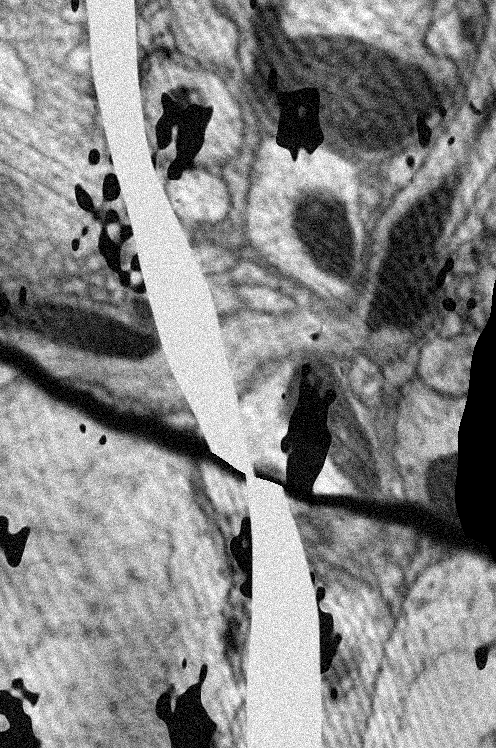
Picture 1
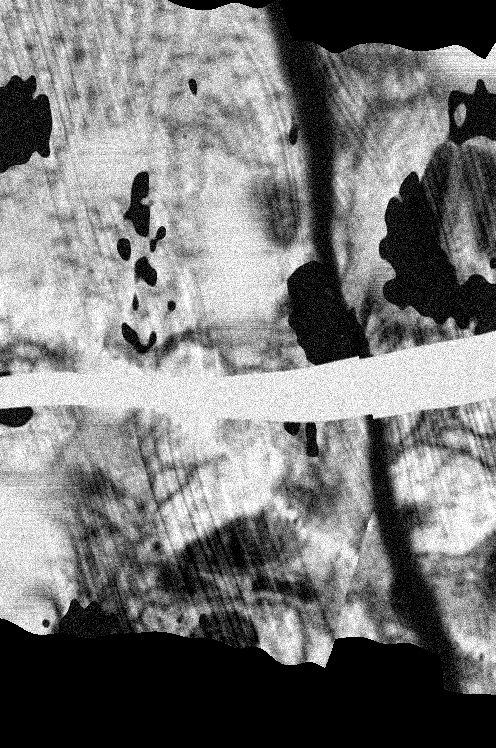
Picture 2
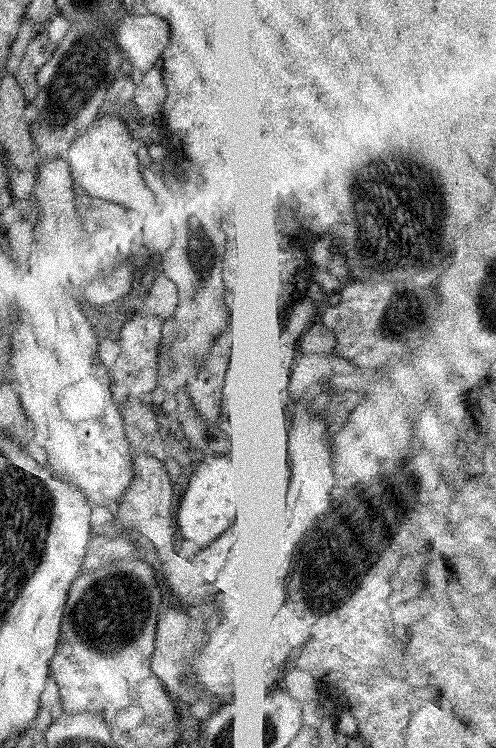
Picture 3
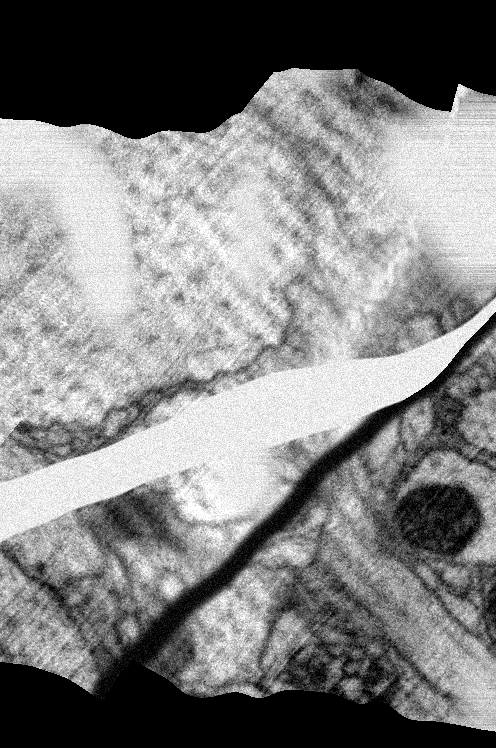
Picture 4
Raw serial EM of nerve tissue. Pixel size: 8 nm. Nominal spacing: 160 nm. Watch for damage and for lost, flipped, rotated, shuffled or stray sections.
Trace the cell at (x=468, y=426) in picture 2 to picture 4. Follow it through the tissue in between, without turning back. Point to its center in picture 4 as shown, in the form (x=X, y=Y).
(x=489, y=423)

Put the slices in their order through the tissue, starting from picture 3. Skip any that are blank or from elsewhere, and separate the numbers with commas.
3, 2, 1, 4

